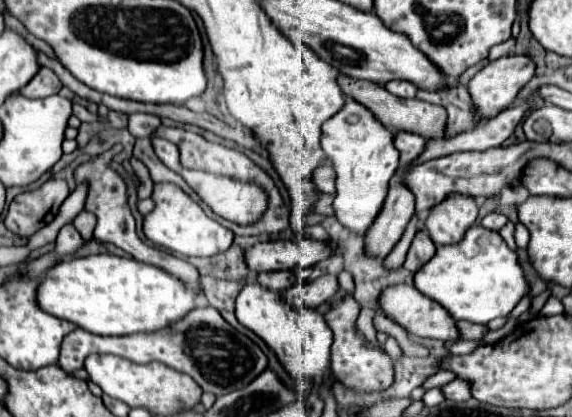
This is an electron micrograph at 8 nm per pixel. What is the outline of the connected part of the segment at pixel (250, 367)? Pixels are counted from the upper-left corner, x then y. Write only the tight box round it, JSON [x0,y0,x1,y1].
[59,306,267,396]

